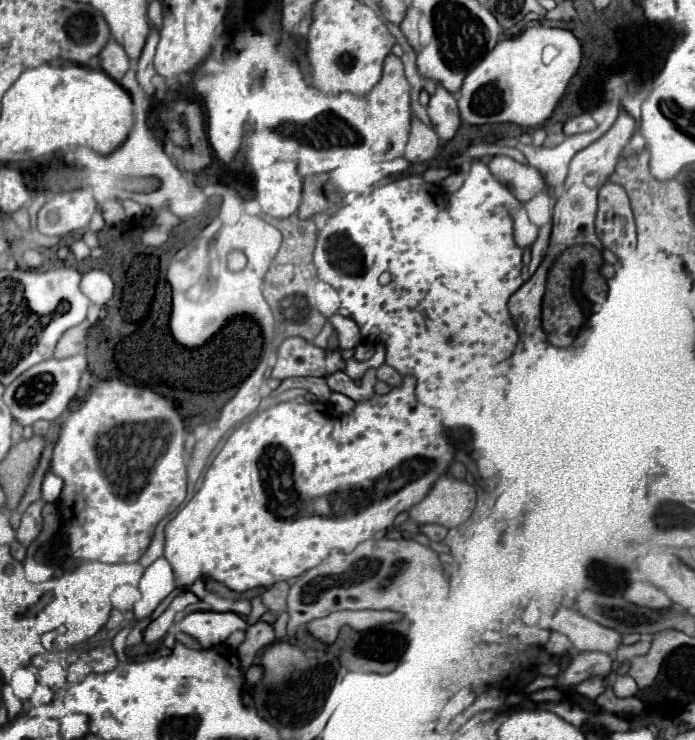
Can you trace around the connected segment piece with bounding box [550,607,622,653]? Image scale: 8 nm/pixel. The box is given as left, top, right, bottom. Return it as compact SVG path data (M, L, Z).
M560 607L552 615L550 629L566 635L578 651L610 653L622 643L618 631L600 627L600 623L596 623L596 621L584 617L582 613L578 613L576 609L568 609L568 607Z

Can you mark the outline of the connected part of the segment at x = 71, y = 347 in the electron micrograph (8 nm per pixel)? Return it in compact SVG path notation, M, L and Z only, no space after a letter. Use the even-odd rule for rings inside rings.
M80 325L80 327L74 327L70 329L68 333L64 333L64 337L60 339L58 347L56 347L56 353L54 357L56 359L62 359L62 357L70 357L70 355L76 355L76 353L82 353L84 351L84 341L86 341L86 329L88 325Z

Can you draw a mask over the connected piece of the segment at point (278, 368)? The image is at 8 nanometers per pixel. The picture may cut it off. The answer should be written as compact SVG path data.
M288 337L278 349L278 361L272 369L274 379L316 375L328 377L334 371L342 371L346 365L340 357L340 351L326 351L310 345L300 337Z

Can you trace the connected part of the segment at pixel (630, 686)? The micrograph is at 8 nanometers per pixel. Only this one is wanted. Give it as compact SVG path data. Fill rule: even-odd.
M620 675L614 683L616 697L634 697L636 691L638 691L638 685L630 675Z

